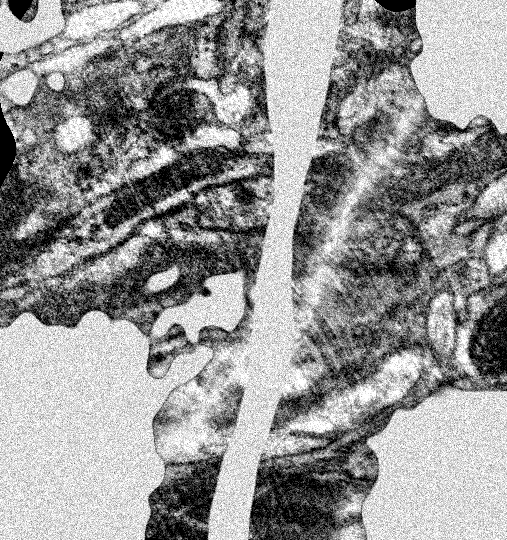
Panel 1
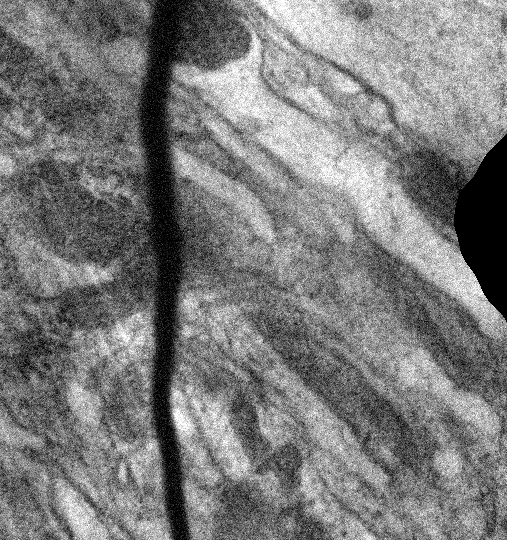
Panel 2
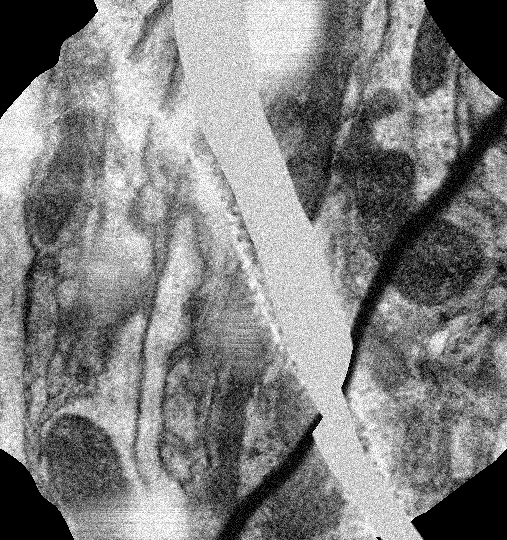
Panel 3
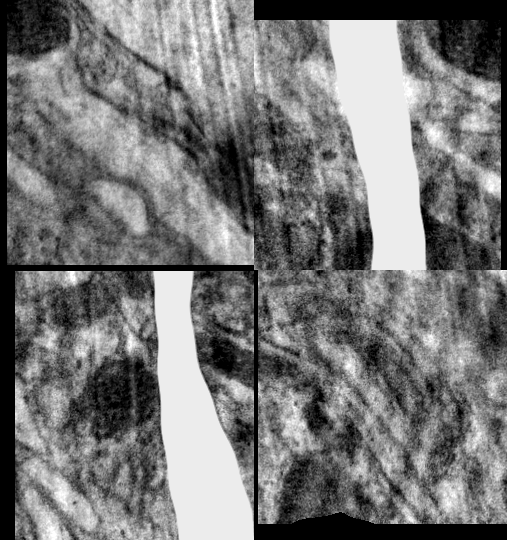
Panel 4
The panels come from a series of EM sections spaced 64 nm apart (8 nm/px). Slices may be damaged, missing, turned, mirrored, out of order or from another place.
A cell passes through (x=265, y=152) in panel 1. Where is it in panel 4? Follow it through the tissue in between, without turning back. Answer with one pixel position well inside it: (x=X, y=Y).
(x=128, y=305)

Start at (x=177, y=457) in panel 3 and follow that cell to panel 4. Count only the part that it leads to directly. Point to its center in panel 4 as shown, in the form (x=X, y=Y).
(x=486, y=121)

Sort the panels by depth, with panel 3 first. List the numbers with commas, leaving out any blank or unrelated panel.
3, 2, 4, 1

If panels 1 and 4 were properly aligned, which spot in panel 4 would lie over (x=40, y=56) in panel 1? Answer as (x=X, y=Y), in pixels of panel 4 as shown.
(x=121, y=536)

